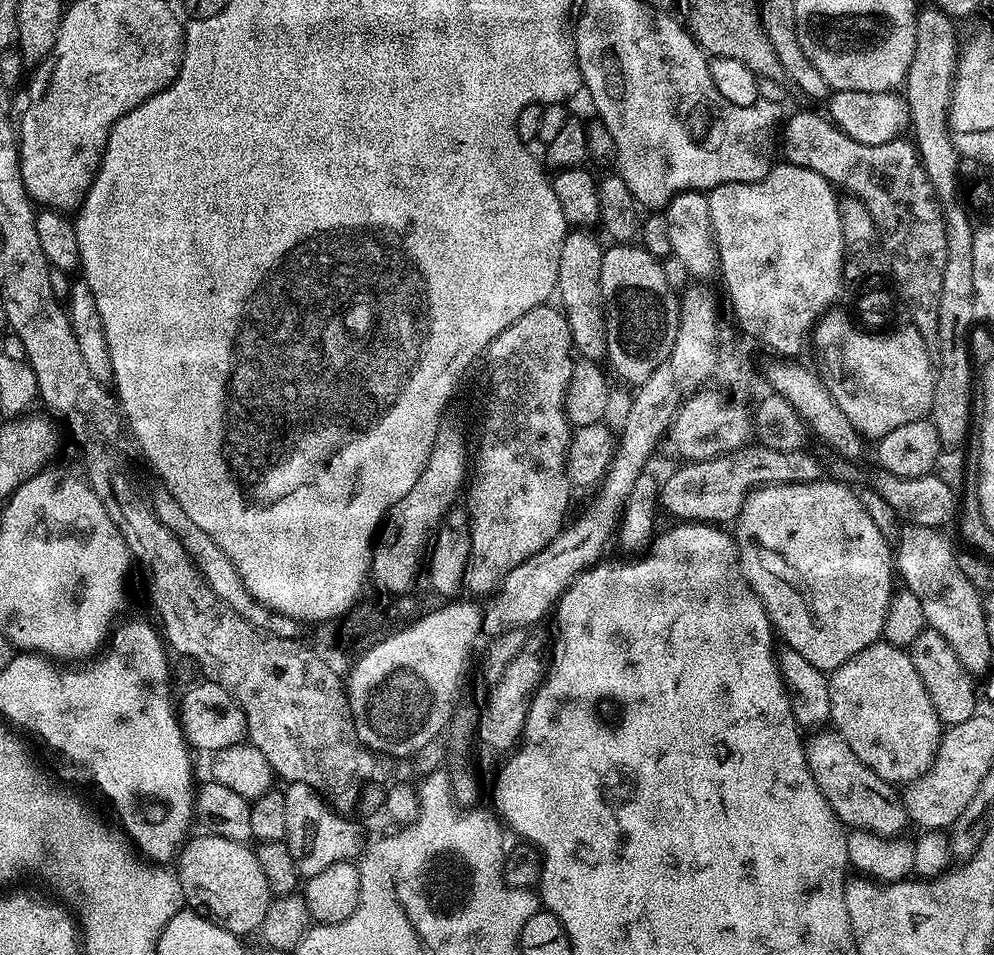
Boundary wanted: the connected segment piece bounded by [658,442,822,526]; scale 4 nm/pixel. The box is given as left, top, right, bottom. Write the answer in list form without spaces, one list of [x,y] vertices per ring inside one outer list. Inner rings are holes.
[[[752,442],[743,448],[728,452],[724,456],[715,456],[709,460],[694,460],[681,463],[681,468],[676,468],[659,485],[659,507],[664,508],[680,522],[695,522],[698,524],[714,524],[728,526],[735,521],[744,499],[754,488],[765,484],[805,484],[821,479],[820,464],[808,453],[808,450],[798,452],[783,452],[770,450],[766,446]]]

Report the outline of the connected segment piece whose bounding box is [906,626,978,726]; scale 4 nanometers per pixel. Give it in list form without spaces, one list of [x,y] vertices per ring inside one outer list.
[[[927,626],[914,638],[914,642],[907,648],[910,662],[914,664],[914,670],[918,670],[918,678],[922,680],[922,686],[926,688],[926,694],[930,696],[930,702],[941,725],[951,726],[958,722],[966,722],[966,718],[977,715],[976,688],[973,677],[958,662],[958,654],[950,647],[950,642],[938,634],[938,630]]]

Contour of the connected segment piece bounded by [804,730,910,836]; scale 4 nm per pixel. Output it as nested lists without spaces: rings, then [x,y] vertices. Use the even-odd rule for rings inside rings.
[[[816,730],[807,737],[804,746],[804,757],[808,763],[814,782],[818,782],[818,790],[830,802],[834,814],[841,824],[849,829],[865,828],[869,832],[883,836],[903,833],[904,827],[909,827],[910,821],[901,793],[888,781],[878,778],[870,766],[866,766],[850,750],[847,742],[835,730]]]

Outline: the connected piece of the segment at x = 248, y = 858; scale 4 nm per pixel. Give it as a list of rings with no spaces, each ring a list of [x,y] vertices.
[[[193,835],[178,852],[178,875],[184,904],[235,936],[244,938],[247,932],[255,933],[270,903],[266,874],[262,874],[262,866],[258,866],[255,851],[248,844],[230,842],[230,838],[200,835],[204,836]]]

